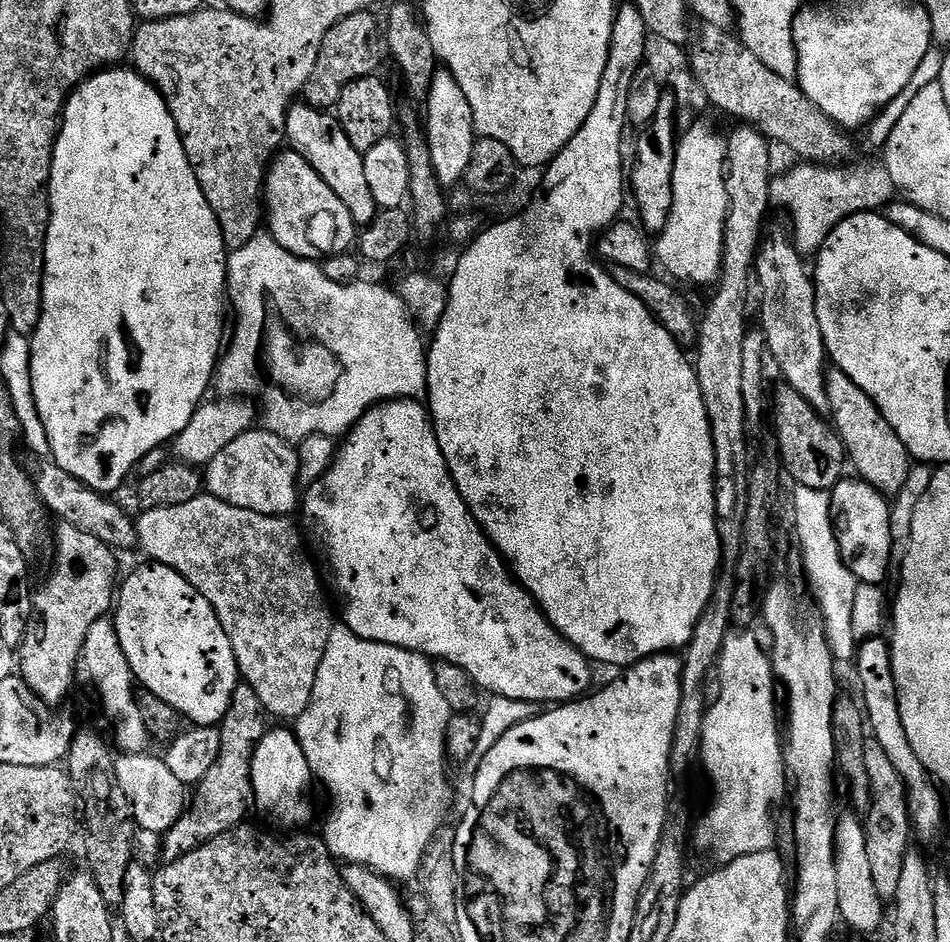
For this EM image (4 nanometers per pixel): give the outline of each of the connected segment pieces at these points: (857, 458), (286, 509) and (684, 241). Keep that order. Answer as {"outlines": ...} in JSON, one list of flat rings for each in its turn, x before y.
{"outlines":[[[832,370,827,373,827,378,830,420,844,444,851,467,852,464,856,467,855,475,884,493,885,497,895,497,896,492,902,490,914,463,906,446,902,446,902,438,898,438,890,422,882,418,870,394,866,394,866,390,858,390,846,373]],[[253,430,242,434,242,438,234,438,226,450,218,453,218,458,214,458,206,465,203,473,207,495,218,498,230,506,238,506,242,510,254,510,258,514,267,516,291,517,292,511,297,511,302,500,302,489,298,478,298,466,300,465,299,451,289,441,278,438,278,434,265,432,263,430]],[[697,122,692,129,679,137,676,145,676,161,674,162,674,198,663,232,654,240,654,256,669,277,677,276,680,280,690,280,696,284,717,283,722,270,724,254,724,232,729,198,725,184,725,151,726,140,703,122]]]}

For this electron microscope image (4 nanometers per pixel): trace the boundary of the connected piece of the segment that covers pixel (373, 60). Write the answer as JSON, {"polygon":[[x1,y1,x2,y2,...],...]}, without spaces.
{"polygon":[[371,11,350,14,332,27,326,38,322,38,322,50,318,50,318,62,314,62,314,71,310,73,302,93,303,103,321,110,335,109,346,86,364,76,371,76,381,71,379,68,380,52,382,56,382,24,381,21,379,24,372,15]]}

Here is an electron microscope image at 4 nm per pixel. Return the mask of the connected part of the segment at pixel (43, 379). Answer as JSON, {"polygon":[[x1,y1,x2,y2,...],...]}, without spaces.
{"polygon":[[113,66,107,70,101,70,88,79,83,80,68,96,64,104,64,114,59,132,56,133,56,145,52,151,52,177,48,183,48,205,52,213,48,219,48,237,44,247,44,285,42,286,42,314,35,332,30,339,32,341,32,389,34,390,34,402,38,406,38,414,42,418,42,426,46,438,50,438,51,459,66,470,67,474,73,475,80,483,88,488,103,494,116,494,124,484,124,479,133,475,137,462,142,459,150,450,165,447,169,442,175,441,176,436,190,422,190,418,201,404,205,403,208,387,211,389,214,384,214,377,218,367,218,361,222,355,222,345,226,340,226,328,224,332,224,308,226,312,226,289,228,286,228,258,229,251,224,247,222,230,214,210,210,210,210,202,206,202,206,194,202,194,202,186,198,186,198,178,186,158,186,150,182,146,182,138,178,134,178,126,168,109,168,103,162,98,162,94,148,81,145,76,131,67]]}

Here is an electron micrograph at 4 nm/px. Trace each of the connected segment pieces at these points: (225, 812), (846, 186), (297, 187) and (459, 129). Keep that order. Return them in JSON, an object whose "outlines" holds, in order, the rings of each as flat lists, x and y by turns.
{"outlines":[[[240,682,236,685,229,709,218,727,222,738,222,750,218,750,218,762,206,770,206,778,195,785,194,795,178,822,163,837,164,860,171,862,182,858,190,850,226,834,231,828,238,828,249,819,248,811,253,811,252,763,255,752,263,738,269,735,270,717,262,698,258,698,254,686]],[[811,162,797,163,793,172,777,175,771,181,771,203,781,204,796,223,794,243,801,253,819,253,826,238,846,217,859,212,874,212,893,203,897,195,894,182,883,163,848,166,821,166]],[[291,150,277,152,269,164,268,174,264,177,262,204,266,209,266,228,270,235,286,250,290,250,290,254,304,260,316,262,321,258,337,256,339,252,349,251,357,239,358,225,352,221,350,210,342,206,342,198,338,198,338,194,334,194,334,190,322,182,318,170,314,170,306,158]],[[437,70,432,75,432,85,426,103,426,139,430,146,430,162,434,166,434,174,438,174,440,183,445,186,456,183,459,185,466,174,466,166,470,166,470,154,474,154,474,146,478,139,470,102,466,102,462,86,451,74,446,70]]]}

